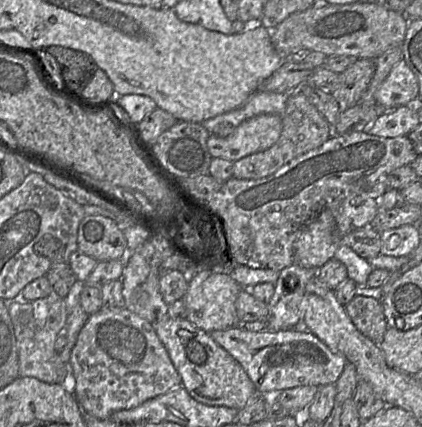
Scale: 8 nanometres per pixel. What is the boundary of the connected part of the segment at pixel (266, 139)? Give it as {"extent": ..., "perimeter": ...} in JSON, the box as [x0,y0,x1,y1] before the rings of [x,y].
{"extent":[207,114,282,162],"perimeter":[[[261,114],[244,120],[226,138],[210,135],[207,148],[212,158],[236,162],[239,159],[265,151],[273,146],[282,131],[282,117]]]}

